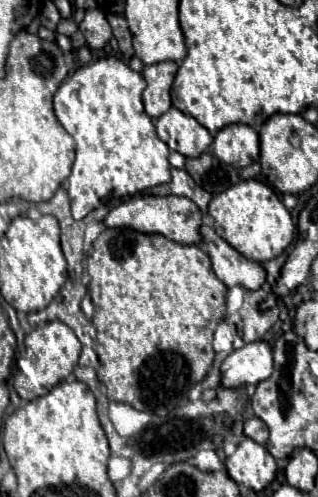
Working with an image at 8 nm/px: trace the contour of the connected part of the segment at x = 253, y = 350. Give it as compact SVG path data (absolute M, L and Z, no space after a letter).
M255 340L239 350L233 350L223 366L223 386L237 388L243 384L257 384L267 380L273 372L273 350L265 340Z

